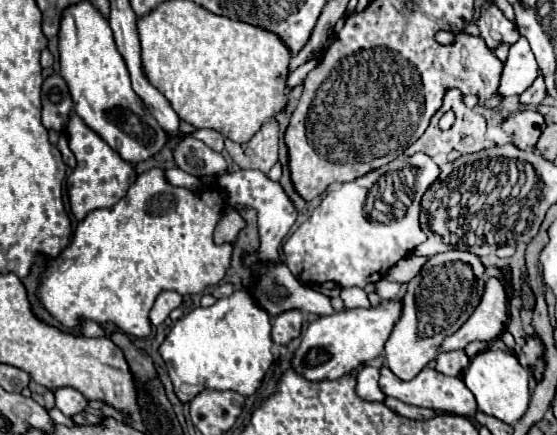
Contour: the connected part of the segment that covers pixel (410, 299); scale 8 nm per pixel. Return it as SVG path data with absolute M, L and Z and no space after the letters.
M447 251L429 257L421 273L409 281L403 297L403 313L385 343L387 367L399 379L415 379L415 375L437 357L445 337L455 333L479 305L483 285L487 281L481 259L467 251Z

